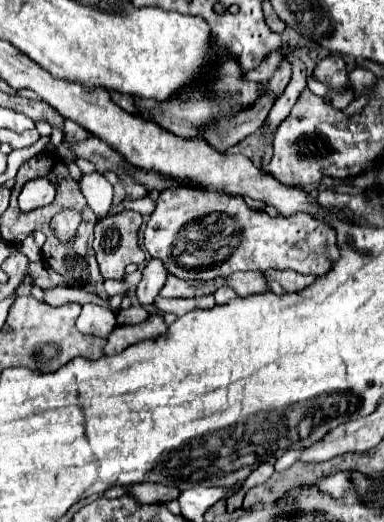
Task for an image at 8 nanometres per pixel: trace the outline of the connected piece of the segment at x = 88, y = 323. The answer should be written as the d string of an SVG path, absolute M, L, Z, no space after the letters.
M83 304L81 316L77 320L77 330L83 334L93 334L99 338L107 338L117 326L117 316L109 308L97 304Z

